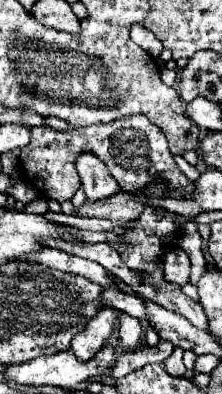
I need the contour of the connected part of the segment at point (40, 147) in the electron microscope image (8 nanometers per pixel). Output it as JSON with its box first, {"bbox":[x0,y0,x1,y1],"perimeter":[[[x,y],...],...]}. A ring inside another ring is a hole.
{"bbox":[20,115,194,203],"perimeter":[[[130,115],[130,117],[122,117],[122,119],[116,119],[116,123],[108,123],[108,125],[90,125],[90,127],[68,127],[68,129],[64,129],[64,131],[58,131],[58,129],[52,129],[52,127],[48,127],[48,125],[40,125],[40,127],[32,127],[32,141],[28,143],[28,147],[22,147],[22,155],[20,155],[20,161],[22,161],[22,175],[24,175],[24,179],[28,181],[28,183],[32,183],[36,189],[38,189],[38,193],[40,195],[44,195],[44,197],[48,197],[48,199],[56,199],[58,203],[62,203],[62,201],[66,201],[66,199],[70,199],[72,195],[74,195],[74,191],[80,187],[80,177],[76,175],[76,171],[74,171],[74,163],[75,160],[80,156],[80,151],[92,151],[96,157],[100,157],[104,163],[106,163],[106,167],[108,167],[108,171],[110,171],[110,175],[120,183],[120,187],[122,187],[122,191],[128,191],[128,193],[140,193],[140,191],[144,191],[154,179],[160,179],[162,183],[164,183],[164,187],[166,187],[166,193],[168,195],[172,195],[172,193],[178,193],[178,195],[188,195],[188,193],[194,193],[194,183],[192,181],[188,181],[182,173],[180,173],[180,169],[178,169],[178,165],[176,165],[176,161],[174,161],[174,157],[172,157],[172,153],[168,151],[168,143],[166,143],[166,137],[164,137],[164,133],[154,125],[154,123],[150,123],[144,115]]]}

